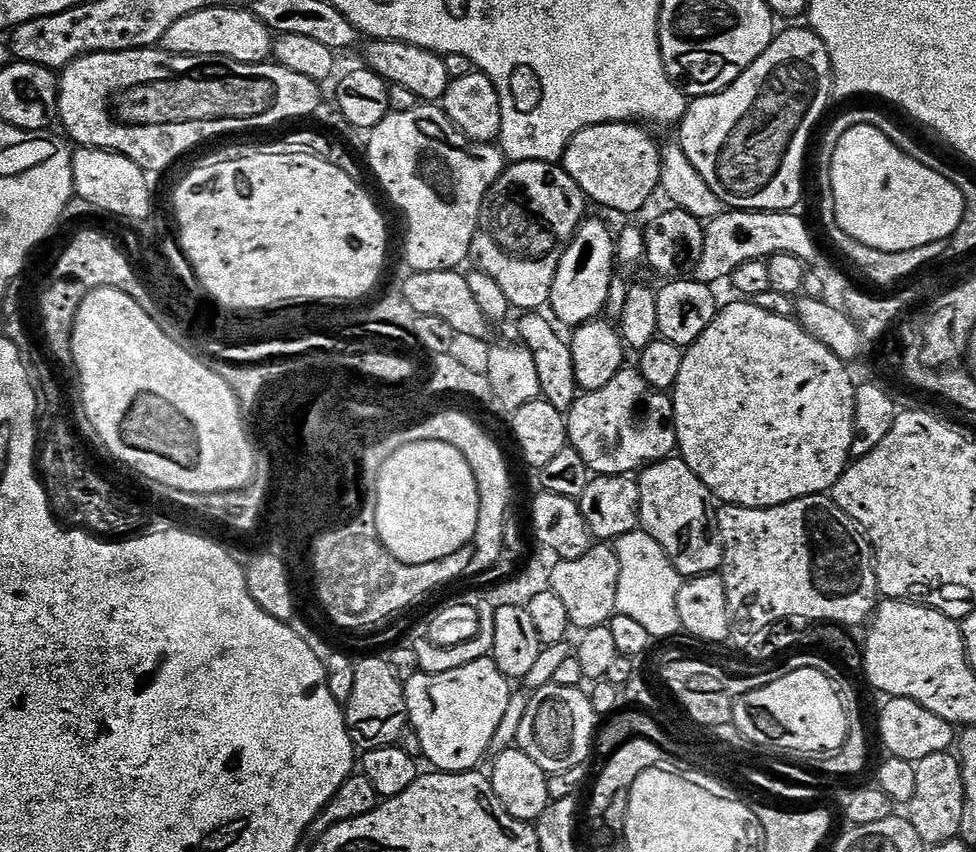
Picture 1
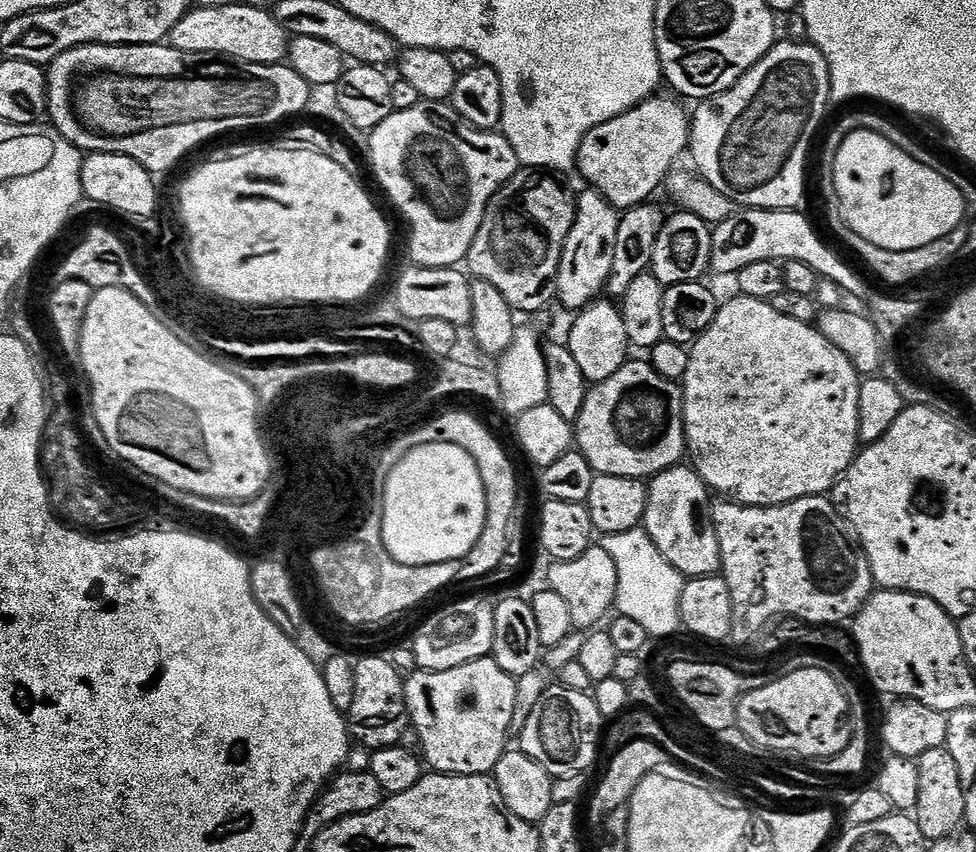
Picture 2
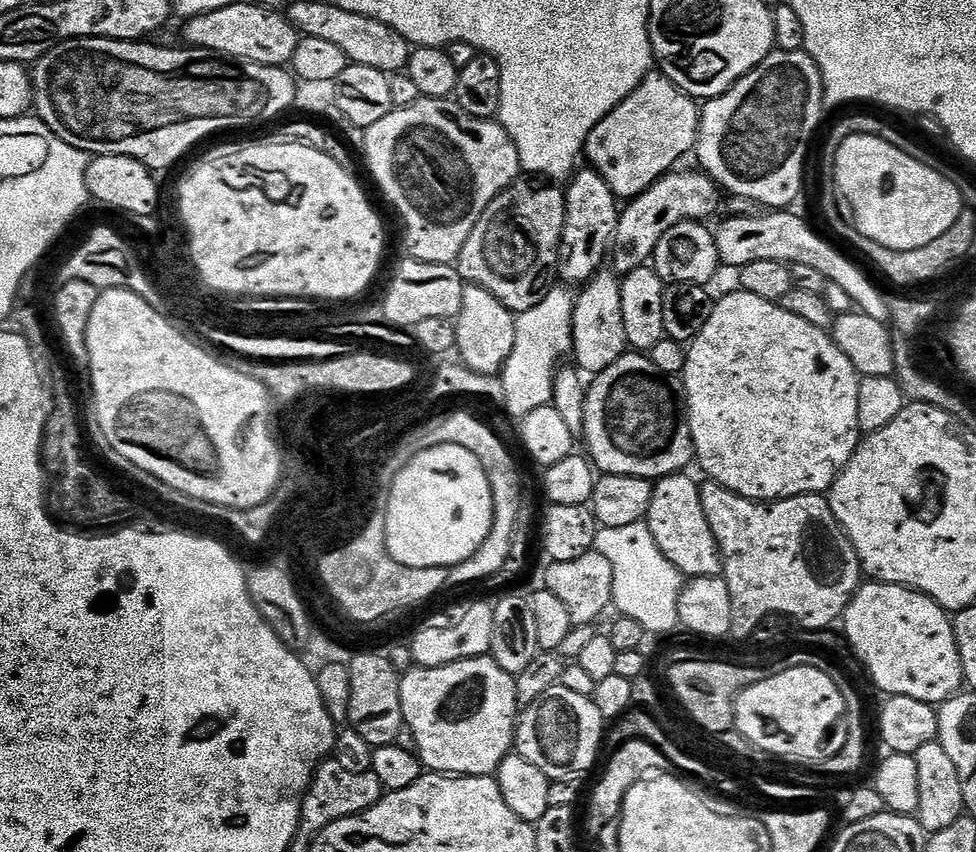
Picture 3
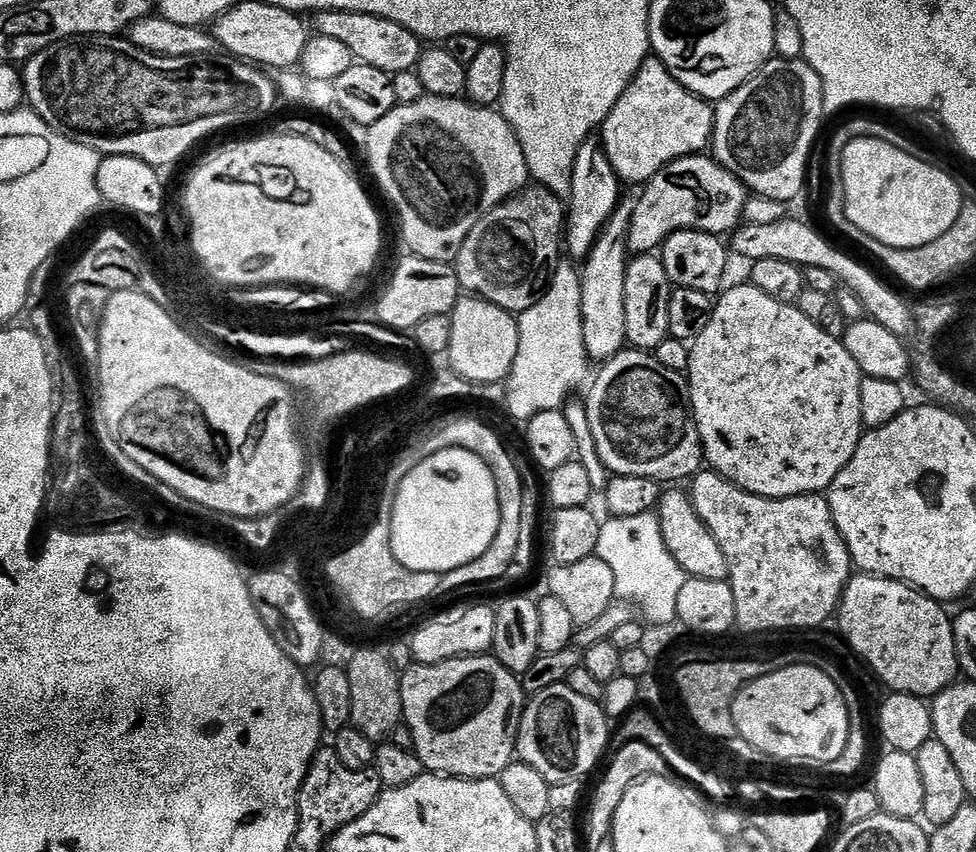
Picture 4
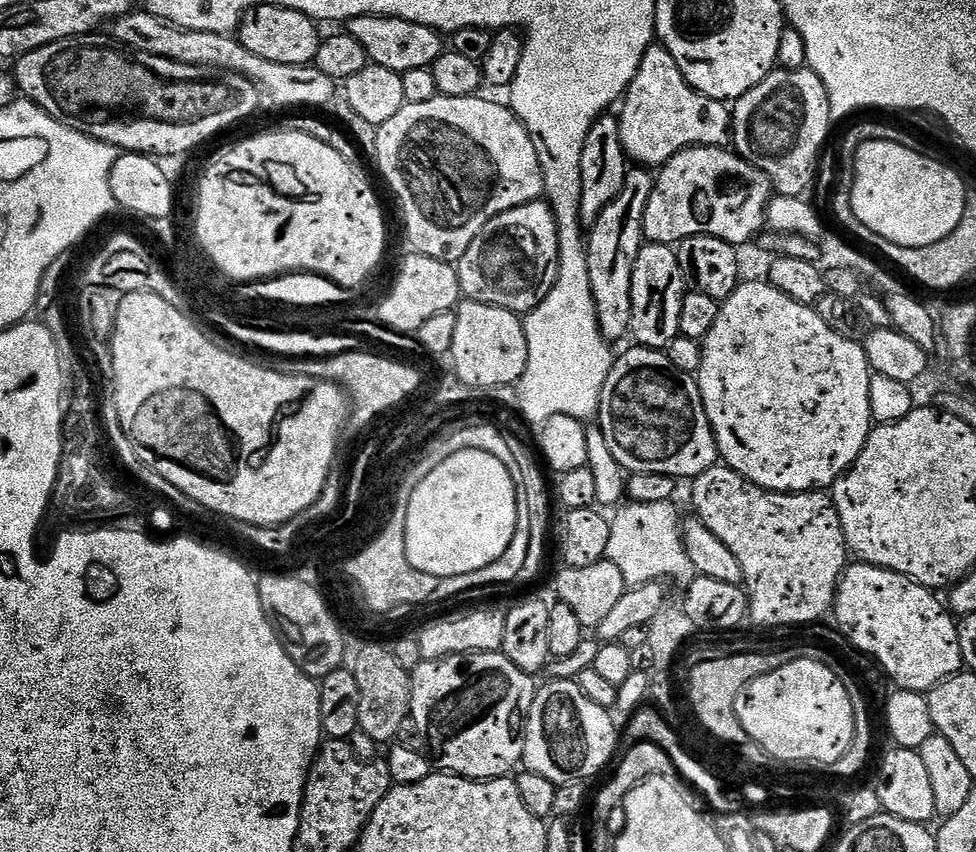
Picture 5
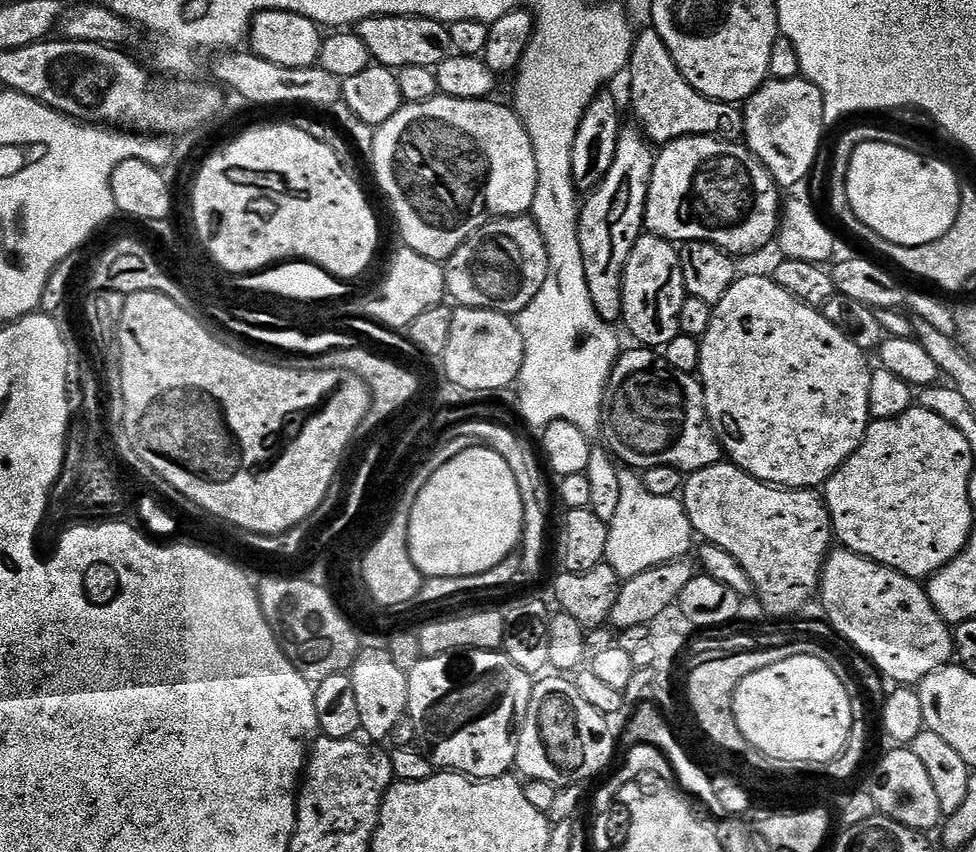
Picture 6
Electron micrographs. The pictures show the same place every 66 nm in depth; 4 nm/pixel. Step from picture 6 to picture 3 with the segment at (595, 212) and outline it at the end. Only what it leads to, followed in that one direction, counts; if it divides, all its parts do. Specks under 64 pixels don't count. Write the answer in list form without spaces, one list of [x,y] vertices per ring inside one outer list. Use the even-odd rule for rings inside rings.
[[[601,270],[583,287],[581,296],[577,295],[572,309],[572,347],[575,363],[585,373],[605,372],[629,347],[626,326],[622,322],[622,280],[615,271]]]

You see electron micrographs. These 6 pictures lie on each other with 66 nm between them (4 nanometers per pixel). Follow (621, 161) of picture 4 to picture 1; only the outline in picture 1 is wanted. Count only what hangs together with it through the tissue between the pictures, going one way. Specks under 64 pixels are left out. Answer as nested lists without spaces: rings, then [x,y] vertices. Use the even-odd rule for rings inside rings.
[[[636,122],[623,124],[591,124],[584,128],[566,146],[562,157],[562,167],[578,182],[585,197],[612,212],[636,212],[652,196],[652,191],[660,188],[661,145],[647,132],[647,127]]]

